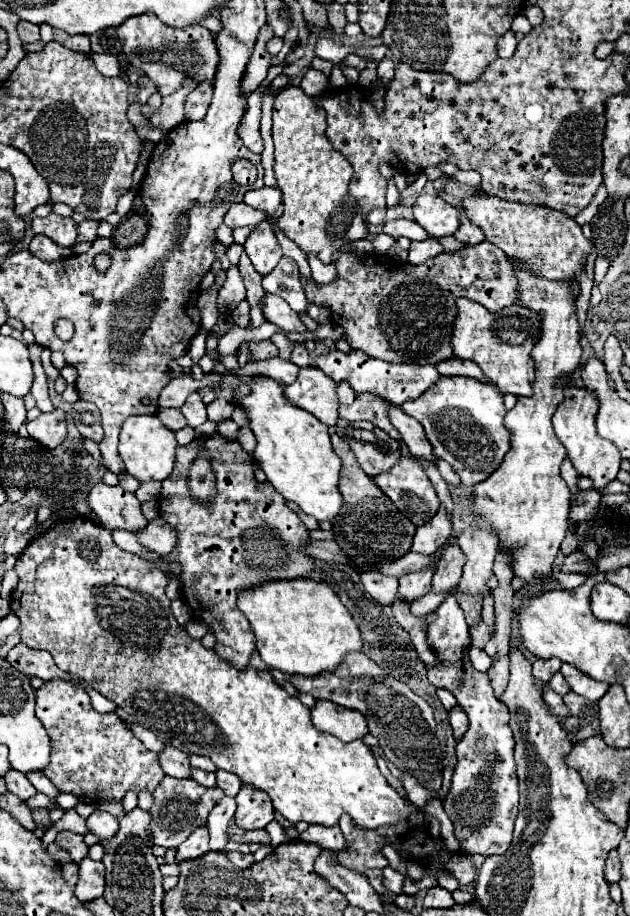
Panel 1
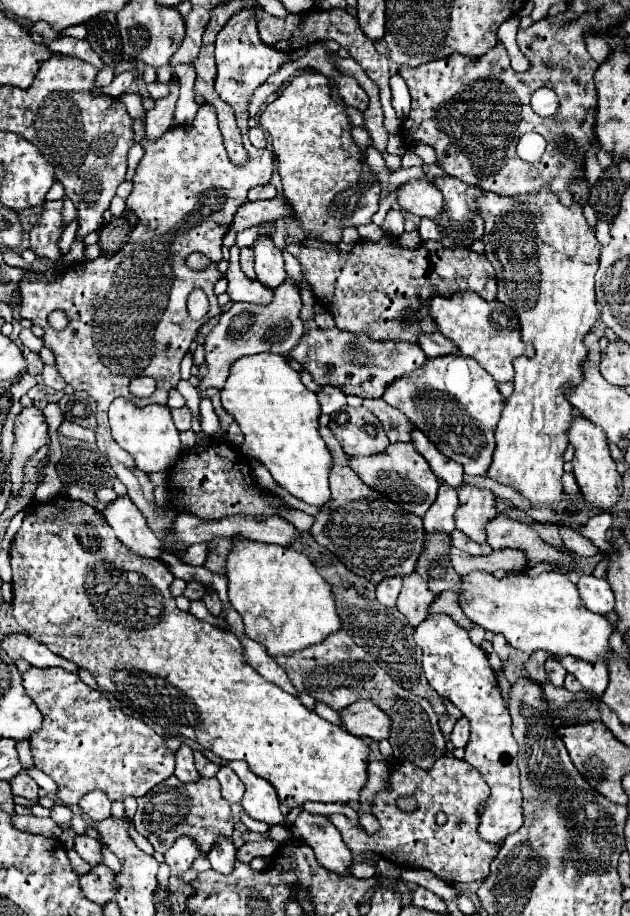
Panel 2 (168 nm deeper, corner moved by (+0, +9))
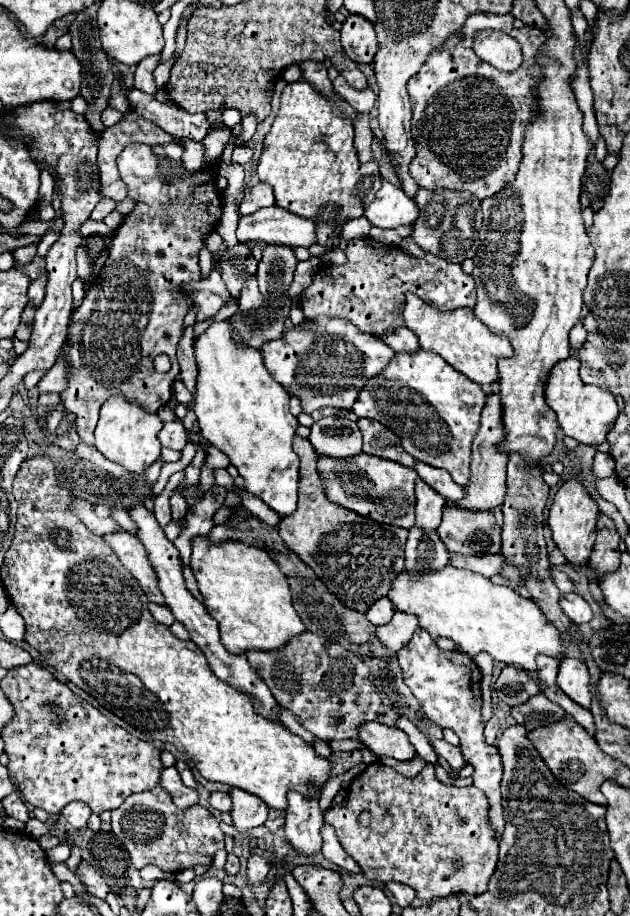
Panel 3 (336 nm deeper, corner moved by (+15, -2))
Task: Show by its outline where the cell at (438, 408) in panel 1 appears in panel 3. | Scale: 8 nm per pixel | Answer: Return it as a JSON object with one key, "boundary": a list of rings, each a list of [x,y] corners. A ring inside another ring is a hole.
{"boundary":[[[418,349],[412,353],[396,353],[380,375],[368,379],[352,411],[358,417],[374,419],[392,429],[416,461],[446,469],[458,485],[468,485],[470,445],[480,427],[484,403],[486,393],[478,383],[458,373],[436,353]]]}

